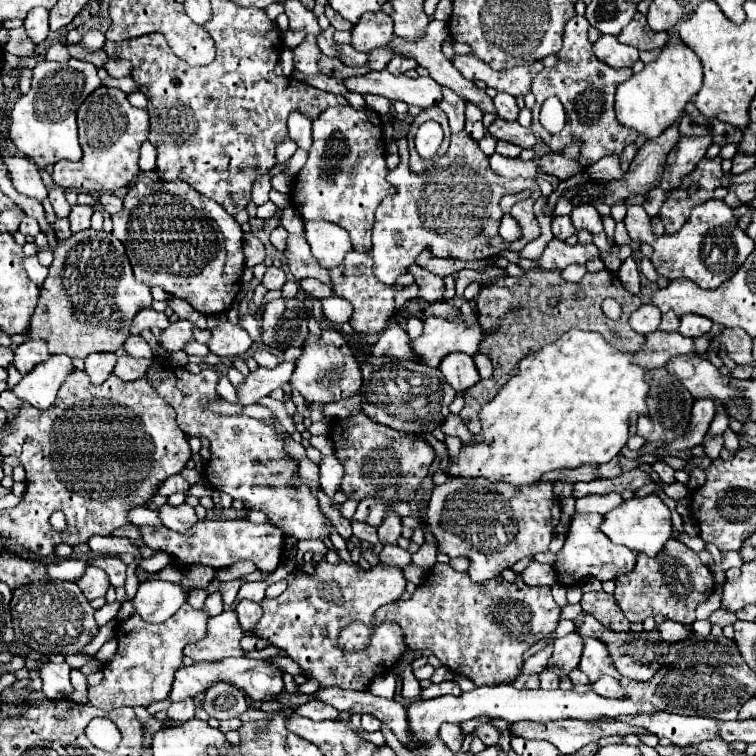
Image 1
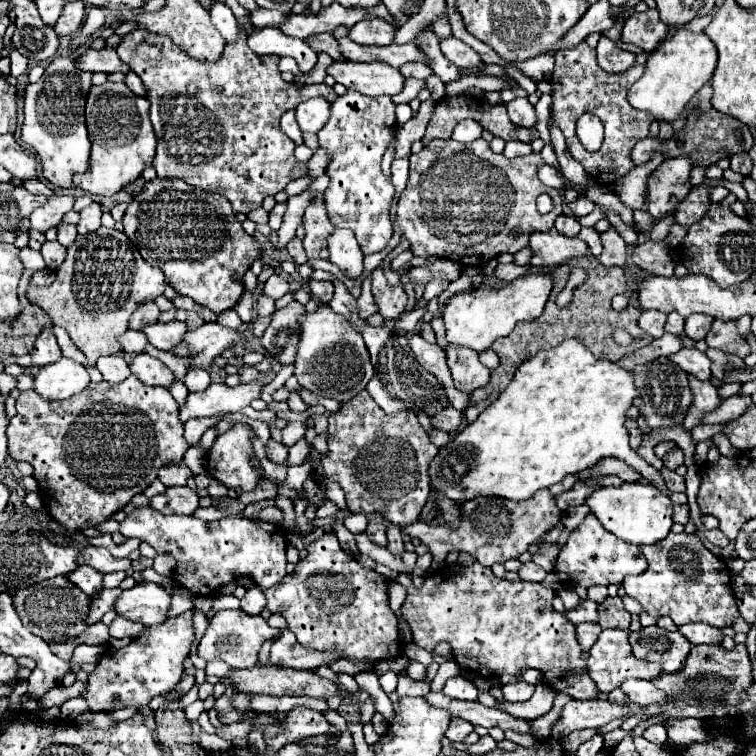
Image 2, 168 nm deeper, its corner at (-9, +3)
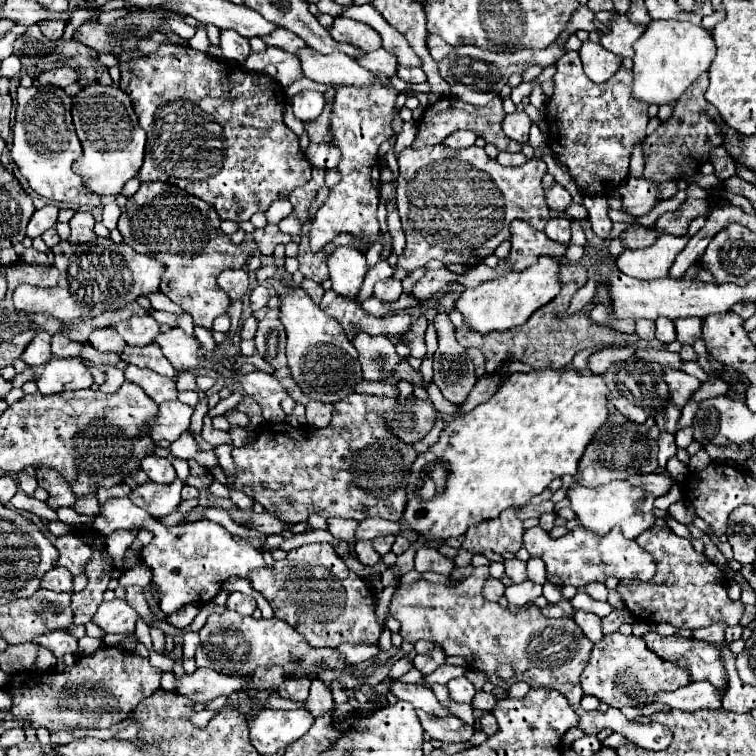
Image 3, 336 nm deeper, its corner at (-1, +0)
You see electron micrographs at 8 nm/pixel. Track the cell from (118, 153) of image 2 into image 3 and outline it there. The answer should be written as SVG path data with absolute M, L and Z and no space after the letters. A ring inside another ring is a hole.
M89 85L75 97L71 113L83 145L83 155L73 165L75 173L83 179L83 185L99 197L121 193L123 185L139 173L145 153L145 133L137 123L129 95L113 85Z

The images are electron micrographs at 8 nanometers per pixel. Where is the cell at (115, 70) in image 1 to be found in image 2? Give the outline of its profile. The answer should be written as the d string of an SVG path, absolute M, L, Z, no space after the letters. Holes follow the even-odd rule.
M105 48L105 50L87 50L85 54L81 54L77 58L79 70L83 72L127 72L129 66L117 56L117 52L113 48Z

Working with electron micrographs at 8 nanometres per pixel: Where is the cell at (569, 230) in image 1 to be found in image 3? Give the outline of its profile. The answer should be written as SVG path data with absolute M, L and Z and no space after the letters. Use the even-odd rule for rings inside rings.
M553 217L545 227L545 235L559 243L569 243L571 239L571 221L567 217Z

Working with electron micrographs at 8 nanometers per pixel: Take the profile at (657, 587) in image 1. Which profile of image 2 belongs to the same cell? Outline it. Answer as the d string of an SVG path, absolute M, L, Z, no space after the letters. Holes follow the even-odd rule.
M669 534L655 546L641 546L649 568L639 576L623 578L625 592L639 600L653 618L671 616L677 626L707 622L715 628L733 626L739 618L735 596L731 592L731 574L727 564L713 556L695 534Z

